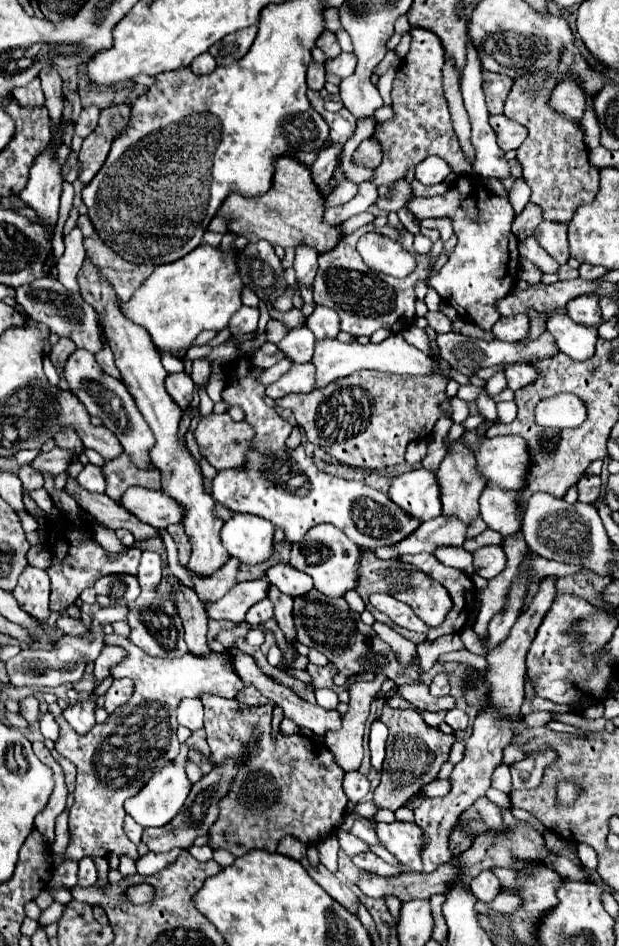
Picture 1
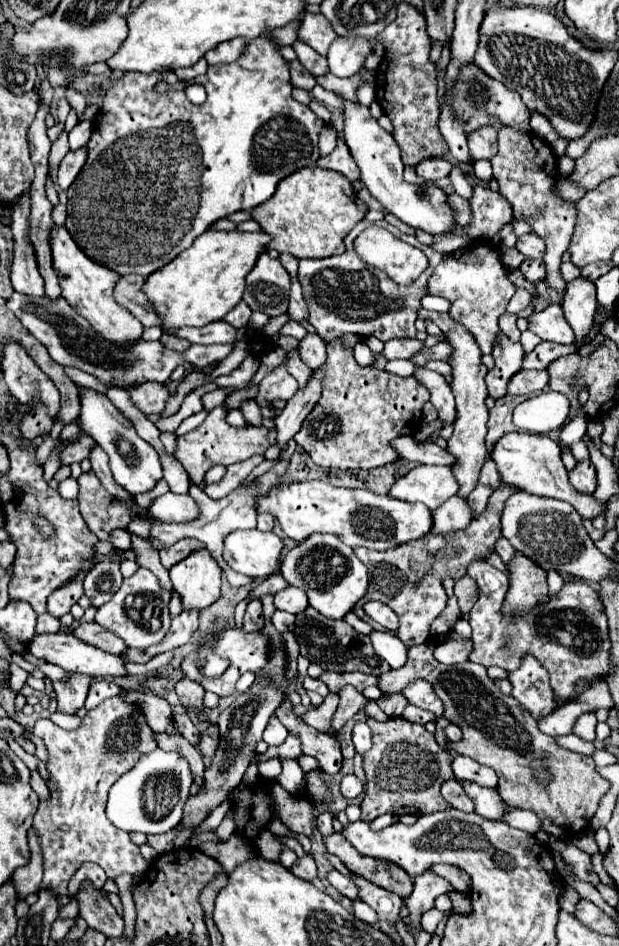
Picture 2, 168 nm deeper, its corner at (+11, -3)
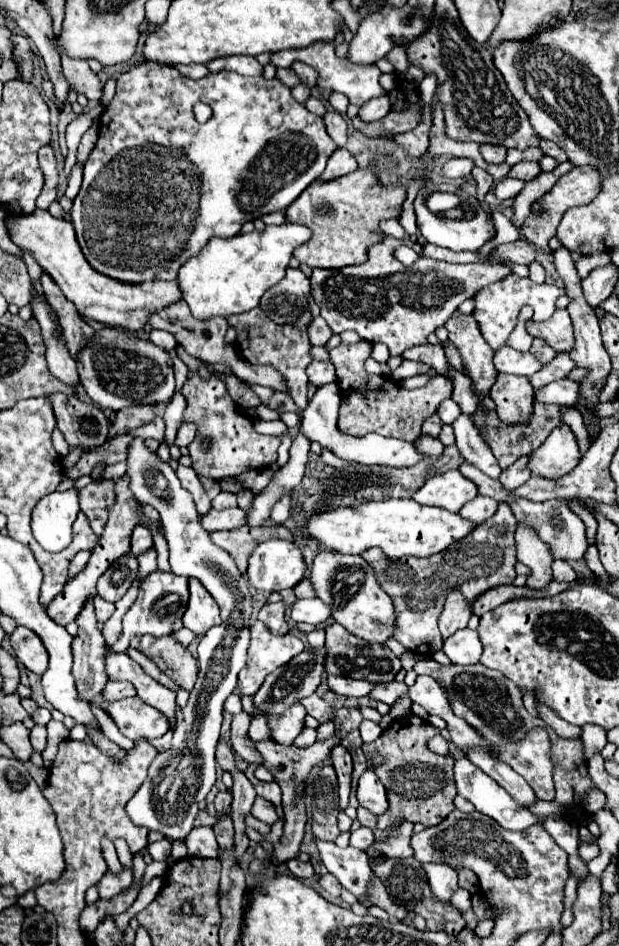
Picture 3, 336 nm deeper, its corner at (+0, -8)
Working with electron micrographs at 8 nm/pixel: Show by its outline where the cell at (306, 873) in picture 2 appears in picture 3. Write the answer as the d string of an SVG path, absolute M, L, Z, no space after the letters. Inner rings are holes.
M291 858L289 862L287 862L287 868L291 870L291 874L295 876L295 878L301 878L301 880L305 880L305 878L311 878L315 872L313 872L313 866L309 864L309 862L301 862L301 860L297 860L297 858Z

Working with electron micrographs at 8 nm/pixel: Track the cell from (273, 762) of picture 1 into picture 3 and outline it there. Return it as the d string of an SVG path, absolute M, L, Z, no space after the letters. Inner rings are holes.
M143 636L139 642L139 652L157 664L157 668L167 674L177 686L191 692L197 680L197 660L187 648L179 646L173 636L169 638L149 638Z

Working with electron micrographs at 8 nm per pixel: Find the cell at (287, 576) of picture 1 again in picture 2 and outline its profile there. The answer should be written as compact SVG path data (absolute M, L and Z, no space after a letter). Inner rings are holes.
M290 585L284 591L274 595L274 607L282 609L282 611L288 611L292 615L298 615L298 613L306 611L308 597L306 597L306 593L302 589L296 589L296 587Z

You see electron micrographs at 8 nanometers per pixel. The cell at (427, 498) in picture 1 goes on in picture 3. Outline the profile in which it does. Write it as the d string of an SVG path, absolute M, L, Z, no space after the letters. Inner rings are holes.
M447 470L443 474L431 476L419 490L413 494L413 500L439 506L449 512L457 512L463 504L477 496L477 486L461 476L459 470Z

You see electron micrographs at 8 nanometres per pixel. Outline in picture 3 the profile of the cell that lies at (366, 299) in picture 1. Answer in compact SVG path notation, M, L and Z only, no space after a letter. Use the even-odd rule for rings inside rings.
M383 236L381 242L369 246L367 262L337 270L313 268L311 296L321 308L321 316L335 334L355 330L363 340L389 346L391 356L403 354L407 348L427 344L427 336L443 326L457 306L473 298L481 286L501 280L511 270L503 264L449 264L421 256L411 266L403 266L395 258L395 250L405 244L421 254L421 246L411 240Z

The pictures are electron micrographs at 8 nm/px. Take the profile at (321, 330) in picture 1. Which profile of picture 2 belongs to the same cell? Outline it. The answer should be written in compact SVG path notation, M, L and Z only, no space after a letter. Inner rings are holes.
M308 335L300 341L298 345L298 353L302 357L302 361L312 369L320 369L326 363L326 341L318 335Z

